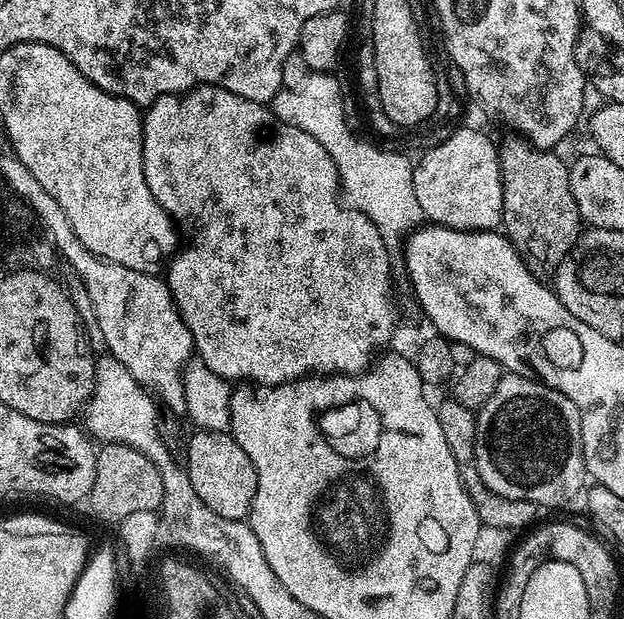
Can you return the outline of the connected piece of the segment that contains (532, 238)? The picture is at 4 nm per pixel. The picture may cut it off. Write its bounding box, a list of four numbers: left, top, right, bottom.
[498,135,584,275]

